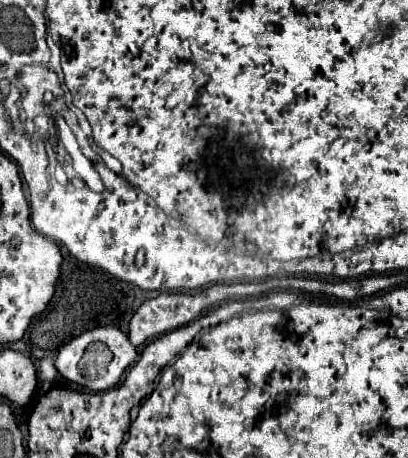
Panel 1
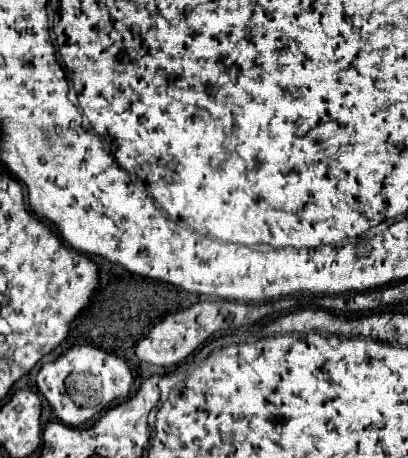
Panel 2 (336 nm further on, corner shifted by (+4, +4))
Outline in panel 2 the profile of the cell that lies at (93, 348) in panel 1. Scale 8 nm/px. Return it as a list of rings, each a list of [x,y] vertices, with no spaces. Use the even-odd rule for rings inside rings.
[[[74,345],[54,363],[46,363],[40,369],[36,385],[38,391],[48,399],[52,413],[60,423],[70,427],[80,427],[96,413],[106,411],[114,401],[122,401],[128,397],[132,385],[132,373],[128,365],[112,353],[106,353],[92,345]]]

